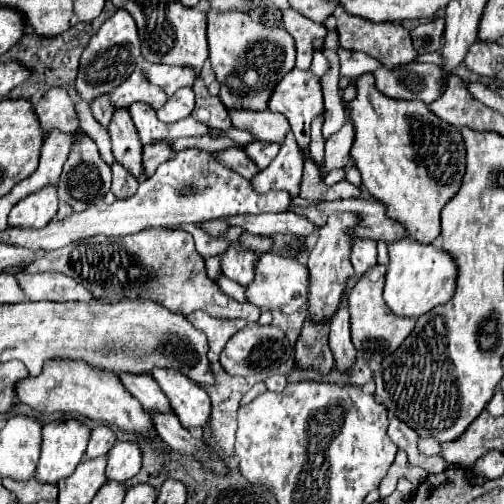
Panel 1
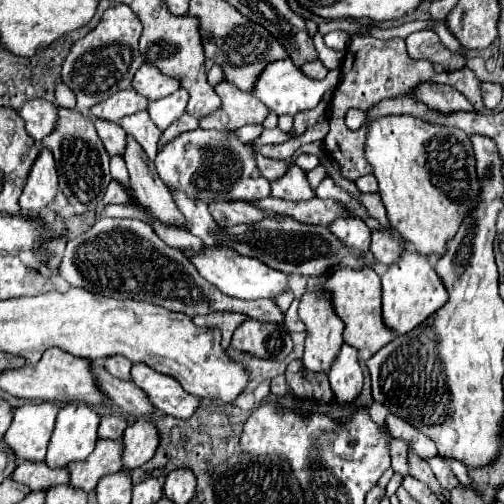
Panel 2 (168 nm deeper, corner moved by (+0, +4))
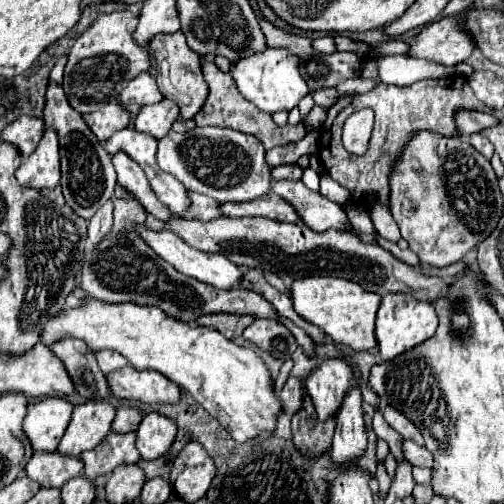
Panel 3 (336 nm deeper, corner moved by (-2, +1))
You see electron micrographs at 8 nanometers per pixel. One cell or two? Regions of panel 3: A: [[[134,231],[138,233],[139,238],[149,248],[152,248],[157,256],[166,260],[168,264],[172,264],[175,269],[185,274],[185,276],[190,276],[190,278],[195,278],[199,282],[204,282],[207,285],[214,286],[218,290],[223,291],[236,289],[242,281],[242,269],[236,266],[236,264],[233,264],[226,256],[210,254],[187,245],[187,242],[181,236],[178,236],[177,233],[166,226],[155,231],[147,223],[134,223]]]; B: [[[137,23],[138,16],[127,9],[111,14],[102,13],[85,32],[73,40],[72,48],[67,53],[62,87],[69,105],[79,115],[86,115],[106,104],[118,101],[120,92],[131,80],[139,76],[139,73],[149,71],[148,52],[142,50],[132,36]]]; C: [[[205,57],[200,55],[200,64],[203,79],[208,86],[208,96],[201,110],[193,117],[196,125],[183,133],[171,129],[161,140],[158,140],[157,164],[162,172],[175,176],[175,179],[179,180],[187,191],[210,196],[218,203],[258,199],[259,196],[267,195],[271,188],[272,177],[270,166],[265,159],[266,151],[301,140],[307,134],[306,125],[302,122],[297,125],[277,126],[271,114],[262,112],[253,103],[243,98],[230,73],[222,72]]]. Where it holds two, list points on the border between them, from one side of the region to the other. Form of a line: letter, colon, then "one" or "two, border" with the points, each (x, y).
A: one
B: one
C: two, border (195, 125), (230, 127), (237, 131), (252, 134), (266, 150)

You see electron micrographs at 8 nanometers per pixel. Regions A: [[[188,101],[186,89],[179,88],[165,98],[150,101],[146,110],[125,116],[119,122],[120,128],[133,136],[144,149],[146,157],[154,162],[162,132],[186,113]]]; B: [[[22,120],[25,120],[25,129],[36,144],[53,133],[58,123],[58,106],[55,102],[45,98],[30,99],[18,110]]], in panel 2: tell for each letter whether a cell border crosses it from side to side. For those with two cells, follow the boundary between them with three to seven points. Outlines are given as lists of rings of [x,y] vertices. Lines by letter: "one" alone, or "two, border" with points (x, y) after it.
A: two, border (146, 109), (152, 122), (162, 131)
B: one

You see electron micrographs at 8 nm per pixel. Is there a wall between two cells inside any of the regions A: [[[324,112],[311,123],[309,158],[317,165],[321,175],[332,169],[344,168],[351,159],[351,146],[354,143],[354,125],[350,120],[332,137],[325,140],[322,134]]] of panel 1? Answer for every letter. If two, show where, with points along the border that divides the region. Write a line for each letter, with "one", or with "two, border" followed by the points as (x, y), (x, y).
A: two, border (326, 140), (323, 146), (324, 156), (321, 172)

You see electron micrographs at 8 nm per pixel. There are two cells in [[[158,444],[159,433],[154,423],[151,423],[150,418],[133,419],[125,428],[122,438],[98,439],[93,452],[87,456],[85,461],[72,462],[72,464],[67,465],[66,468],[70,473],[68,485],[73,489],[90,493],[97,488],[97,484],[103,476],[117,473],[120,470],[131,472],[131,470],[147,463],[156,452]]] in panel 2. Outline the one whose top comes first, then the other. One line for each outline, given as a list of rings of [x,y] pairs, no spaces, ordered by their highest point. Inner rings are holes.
[[[150,418],[133,419],[125,428],[122,444],[122,470],[131,472],[153,457],[159,444],[158,430]]]
[[[122,438],[98,439],[93,452],[85,461],[72,462],[67,465],[66,468],[70,473],[68,485],[84,493],[94,491],[103,476],[122,470],[120,457],[122,451]]]

